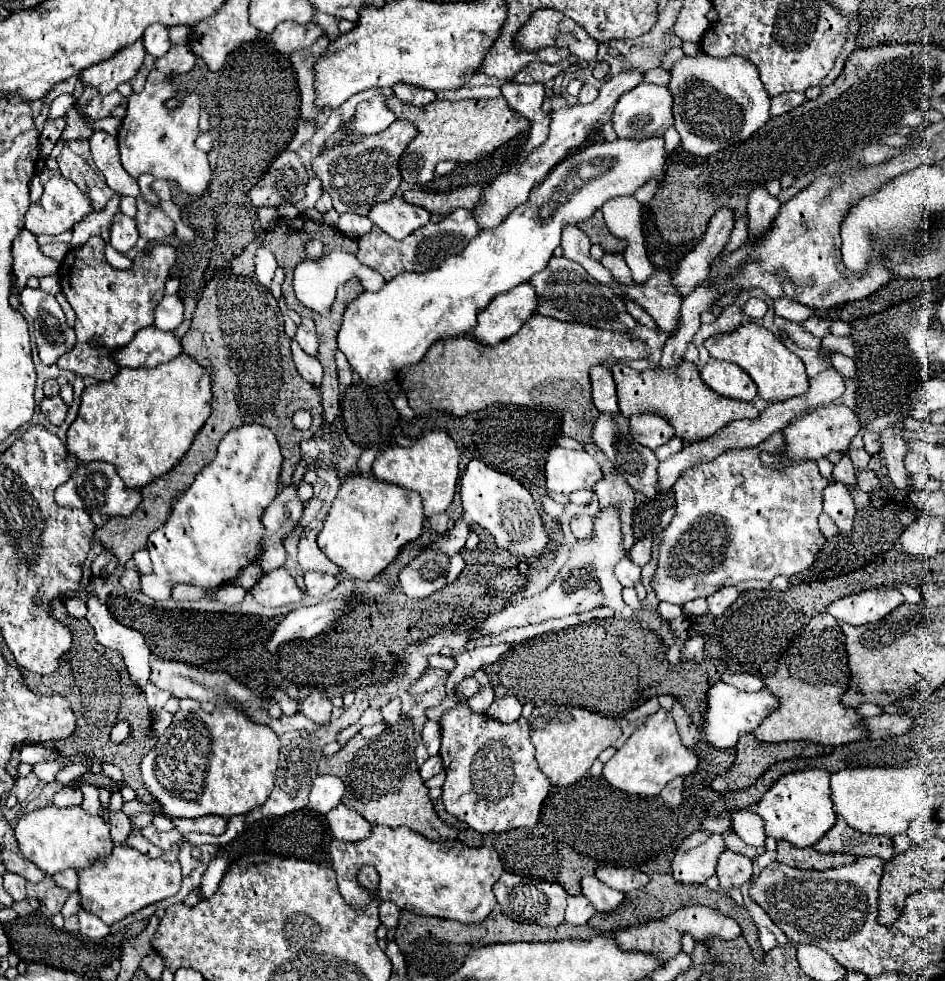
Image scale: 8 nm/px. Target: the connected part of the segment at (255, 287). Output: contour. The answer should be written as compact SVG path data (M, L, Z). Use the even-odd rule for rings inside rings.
M178 262L178 264L180 266L176 266L176 270L174 270L176 272L174 276L180 278L178 296L196 300L196 310L192 314L190 328L182 336L180 344L182 344L182 352L186 352L190 358L198 360L198 364L202 364L202 368L206 368L210 372L212 394L214 394L212 396L212 414L206 420L206 424L198 430L198 434L196 434L190 450L186 452L186 456L170 472L158 476L156 480L152 480L152 484L146 484L140 490L142 502L138 504L138 508L130 516L110 518L103 527L97 528L95 531L94 539L102 544L102 548L106 552L110 552L118 560L120 566L124 566L134 556L134 552L146 548L148 536L156 528L160 528L162 522L168 520L174 502L190 488L190 484L194 482L194 476L214 460L218 442L228 430L244 426L244 424L262 424L262 426L268 426L270 430L274 430L278 444L282 448L282 456L284 456L280 484L288 486L292 482L294 466L300 460L300 443L302 440L312 438L316 428L322 426L322 404L320 404L318 388L308 384L294 368L294 362L290 358L290 340L284 334L284 320L282 320L278 302L272 296L272 292L250 276L234 274L232 264L214 264L214 262ZM296 410L308 410L312 414L310 430L296 430L294 428L292 414Z

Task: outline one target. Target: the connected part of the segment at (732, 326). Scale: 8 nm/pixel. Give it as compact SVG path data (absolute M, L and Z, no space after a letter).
M760 288L742 290L742 292L738 294L736 302L734 302L732 306L726 306L726 308L718 314L718 318L712 322L712 326L718 330L718 334L728 334L728 332L734 332L736 328L740 328L740 326L742 326L742 324L746 324L746 322L762 326L760 318L750 318L750 316L740 314L740 310L742 310L742 306L744 306L744 302L746 302L748 298L760 298L760 300L764 300L768 306L770 306L770 302L772 302L772 298L770 298L770 296L766 296Z

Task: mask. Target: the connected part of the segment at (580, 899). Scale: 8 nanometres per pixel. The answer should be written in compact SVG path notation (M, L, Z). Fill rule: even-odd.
M582 894L568 896L568 908L566 908L566 922L570 924L586 924L596 914L590 900L586 900Z

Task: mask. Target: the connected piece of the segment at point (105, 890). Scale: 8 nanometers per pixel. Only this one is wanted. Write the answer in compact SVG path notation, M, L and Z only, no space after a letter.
M114 846L112 854L100 858L86 870L78 870L78 892L82 896L82 908L98 916L106 924L114 924L128 914L138 912L154 902L176 896L180 892L182 876L178 864L178 846L160 858L150 858L128 846Z

